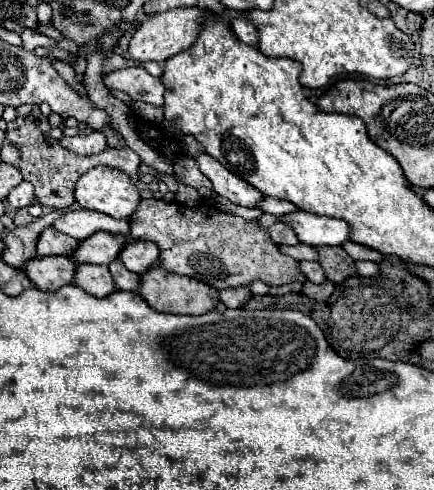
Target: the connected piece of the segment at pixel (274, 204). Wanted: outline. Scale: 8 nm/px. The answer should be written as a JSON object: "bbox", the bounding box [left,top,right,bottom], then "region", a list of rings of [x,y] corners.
{"bbox":[258,198,300,216],"region":[[[264,198],[258,208],[264,210],[264,212],[268,212],[268,214],[276,214],[276,216],[284,216],[284,214],[300,210],[296,204],[286,202],[286,200],[278,200],[278,198]]]}

